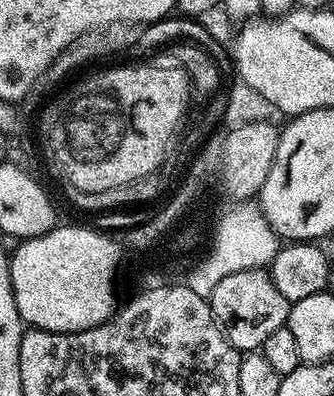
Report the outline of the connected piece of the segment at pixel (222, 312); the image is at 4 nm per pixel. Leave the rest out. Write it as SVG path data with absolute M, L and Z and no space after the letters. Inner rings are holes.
M266 268L232 272L232 276L224 276L224 280L212 288L208 301L215 320L226 332L226 339L239 352L261 351L264 340L268 340L276 328L285 326L292 305Z

